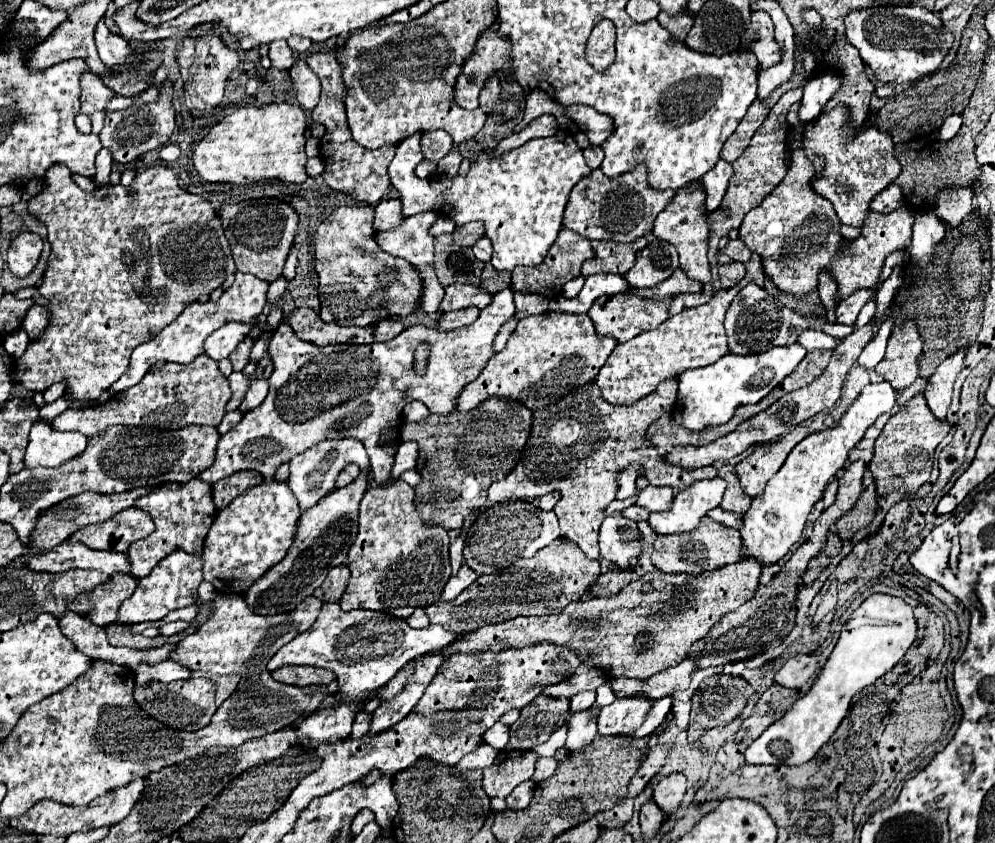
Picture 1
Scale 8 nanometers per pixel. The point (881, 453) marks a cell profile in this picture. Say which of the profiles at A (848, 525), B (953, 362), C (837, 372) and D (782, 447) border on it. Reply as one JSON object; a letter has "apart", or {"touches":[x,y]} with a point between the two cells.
{"A":{"touches":[875,489]},"B":{"touches":[930,409]},"C":"apart","D":"apart"}

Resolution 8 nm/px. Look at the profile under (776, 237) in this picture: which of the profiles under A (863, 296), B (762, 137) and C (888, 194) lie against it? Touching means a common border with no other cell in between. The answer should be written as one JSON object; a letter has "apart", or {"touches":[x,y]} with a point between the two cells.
{"A":{"touches":[853,293]},"B":{"touches":[771,191]},"C":{"touches":[886,212]}}

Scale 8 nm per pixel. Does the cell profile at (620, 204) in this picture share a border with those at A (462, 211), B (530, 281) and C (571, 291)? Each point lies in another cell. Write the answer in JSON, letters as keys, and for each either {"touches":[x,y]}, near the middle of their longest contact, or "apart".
{"A":{"touches":[569,195]},"B":{"touches":[577,233]},"C":"apart"}

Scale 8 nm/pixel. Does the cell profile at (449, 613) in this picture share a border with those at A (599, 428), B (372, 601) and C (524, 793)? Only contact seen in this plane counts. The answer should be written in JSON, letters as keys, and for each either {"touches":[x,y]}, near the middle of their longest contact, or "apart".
{"A":{"touches":[580,548]},"B":{"touches":[432,603]},"C":"apart"}

